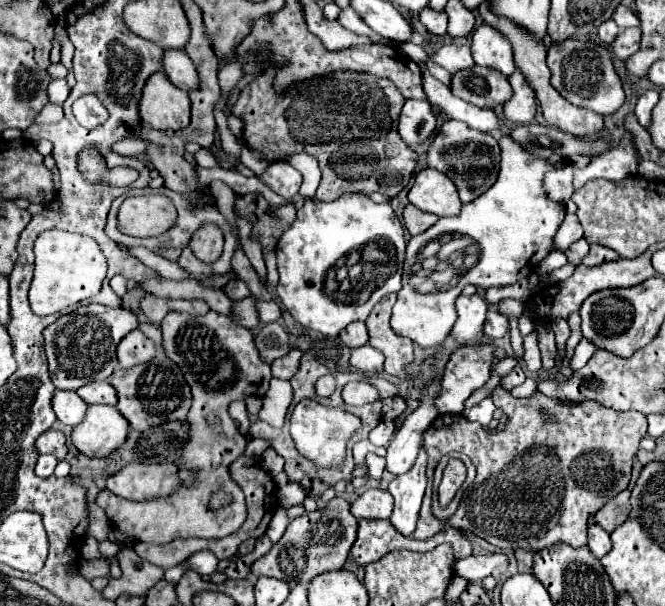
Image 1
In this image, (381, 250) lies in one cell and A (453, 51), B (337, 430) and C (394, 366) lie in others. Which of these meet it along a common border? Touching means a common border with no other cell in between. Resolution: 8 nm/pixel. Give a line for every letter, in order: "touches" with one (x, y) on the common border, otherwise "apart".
A: apart
B: apart
C: touches (378, 302)

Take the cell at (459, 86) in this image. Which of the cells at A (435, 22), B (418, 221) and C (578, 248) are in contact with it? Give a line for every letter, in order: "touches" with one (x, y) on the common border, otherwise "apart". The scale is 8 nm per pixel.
A: apart
B: apart
C: apart

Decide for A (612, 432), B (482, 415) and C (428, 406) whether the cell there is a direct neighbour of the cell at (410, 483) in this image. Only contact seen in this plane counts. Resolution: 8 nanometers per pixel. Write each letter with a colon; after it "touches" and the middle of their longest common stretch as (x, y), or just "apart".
A: touches (425, 486)
B: apart
C: touches (414, 461)

